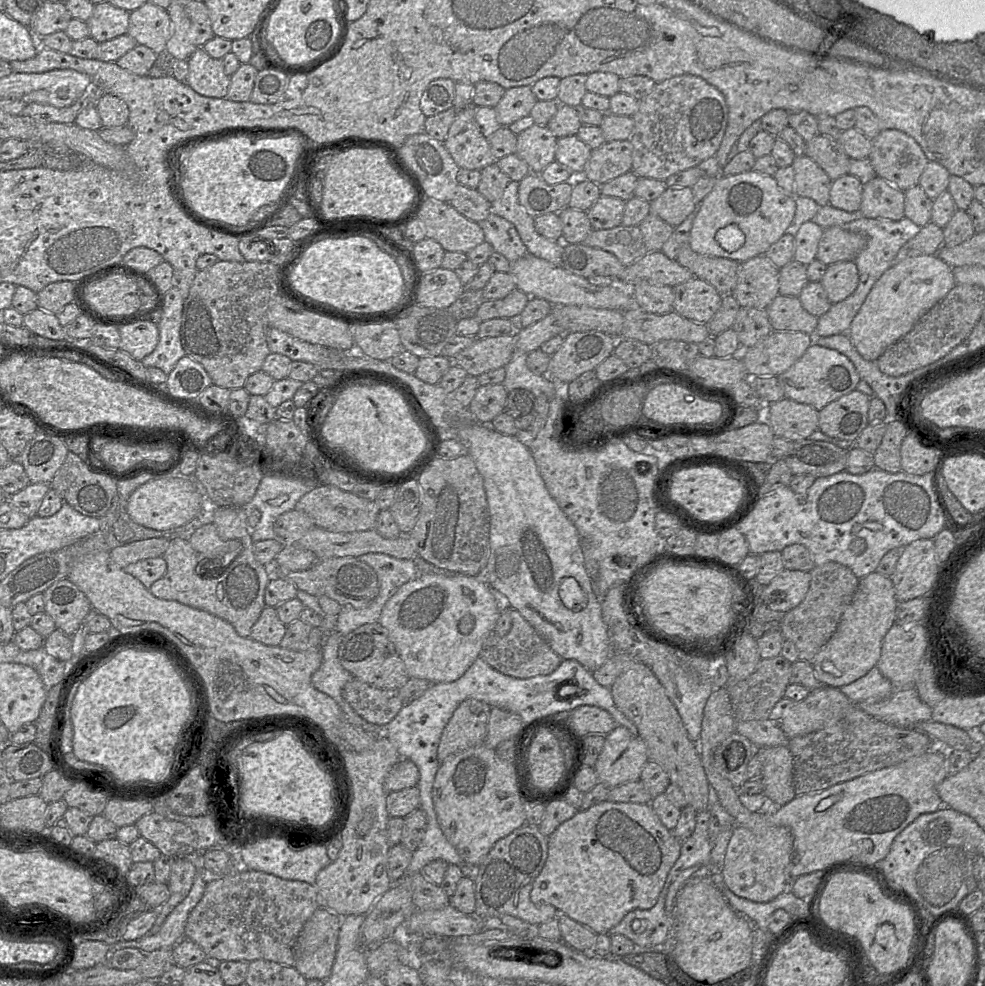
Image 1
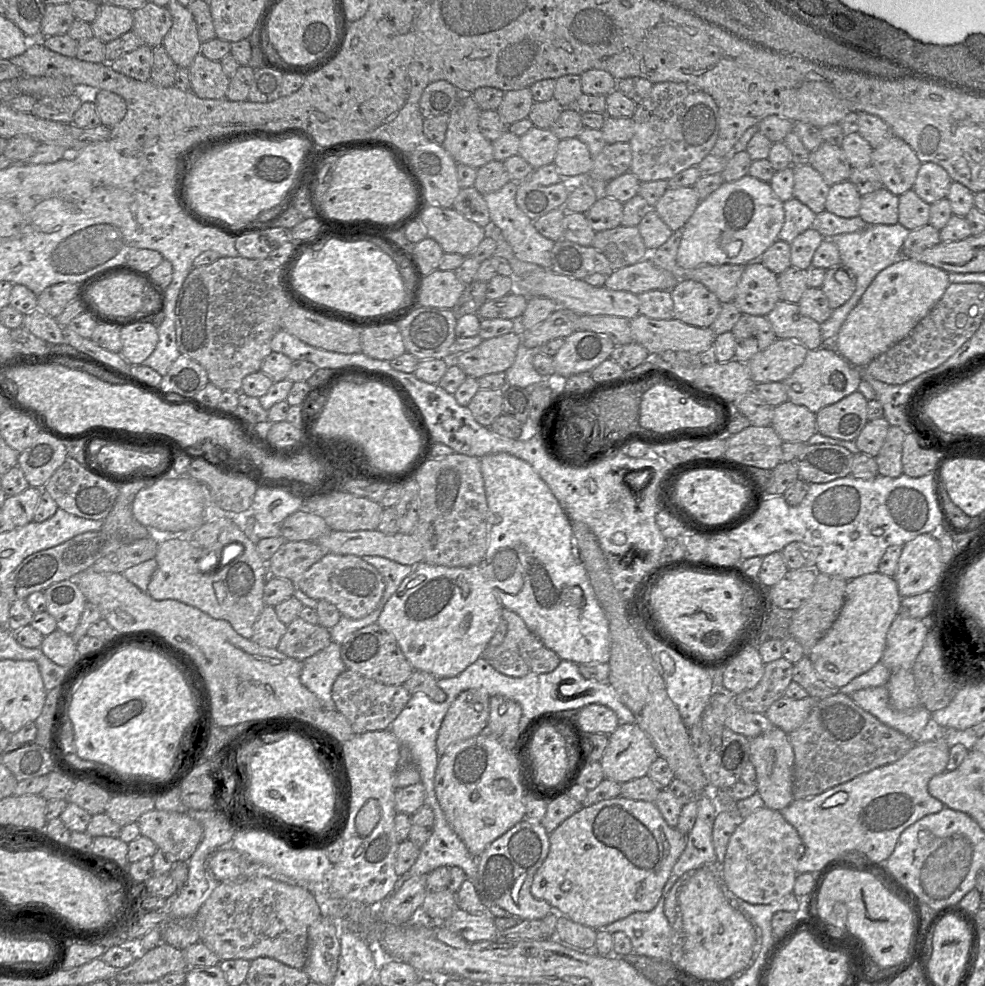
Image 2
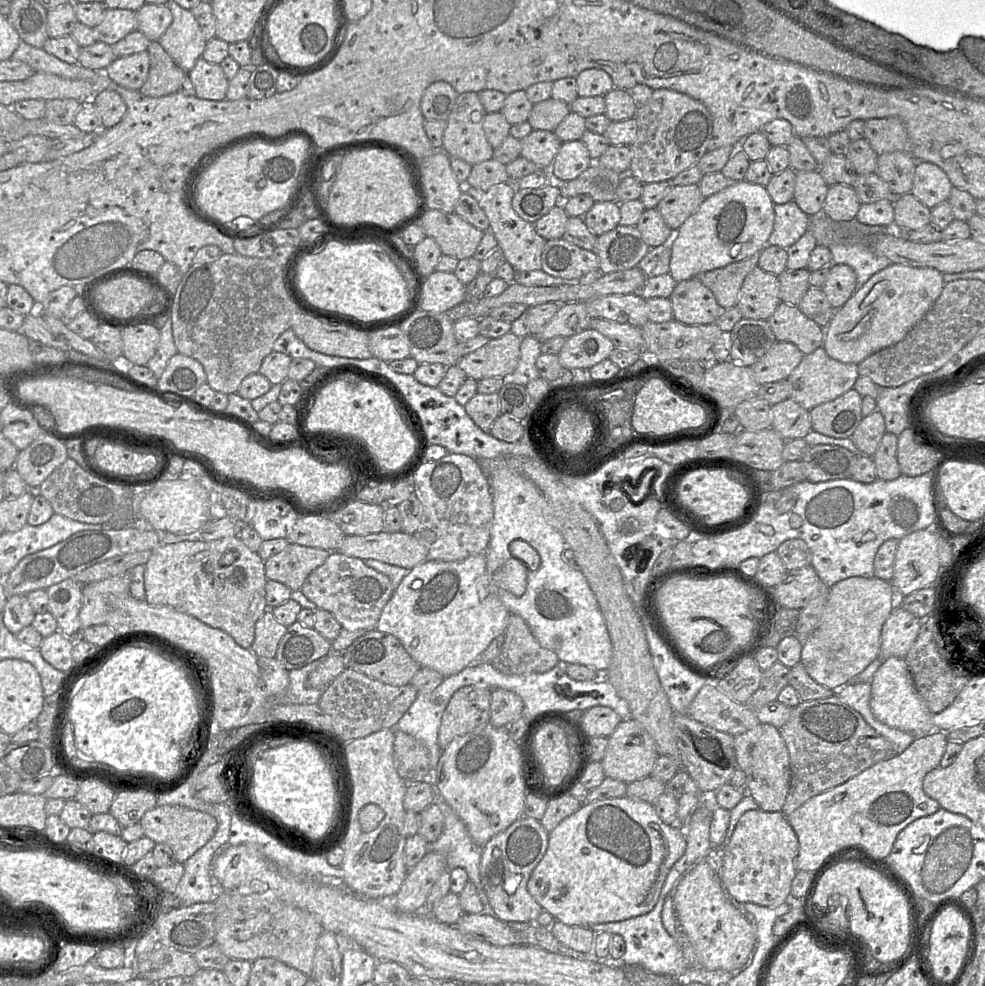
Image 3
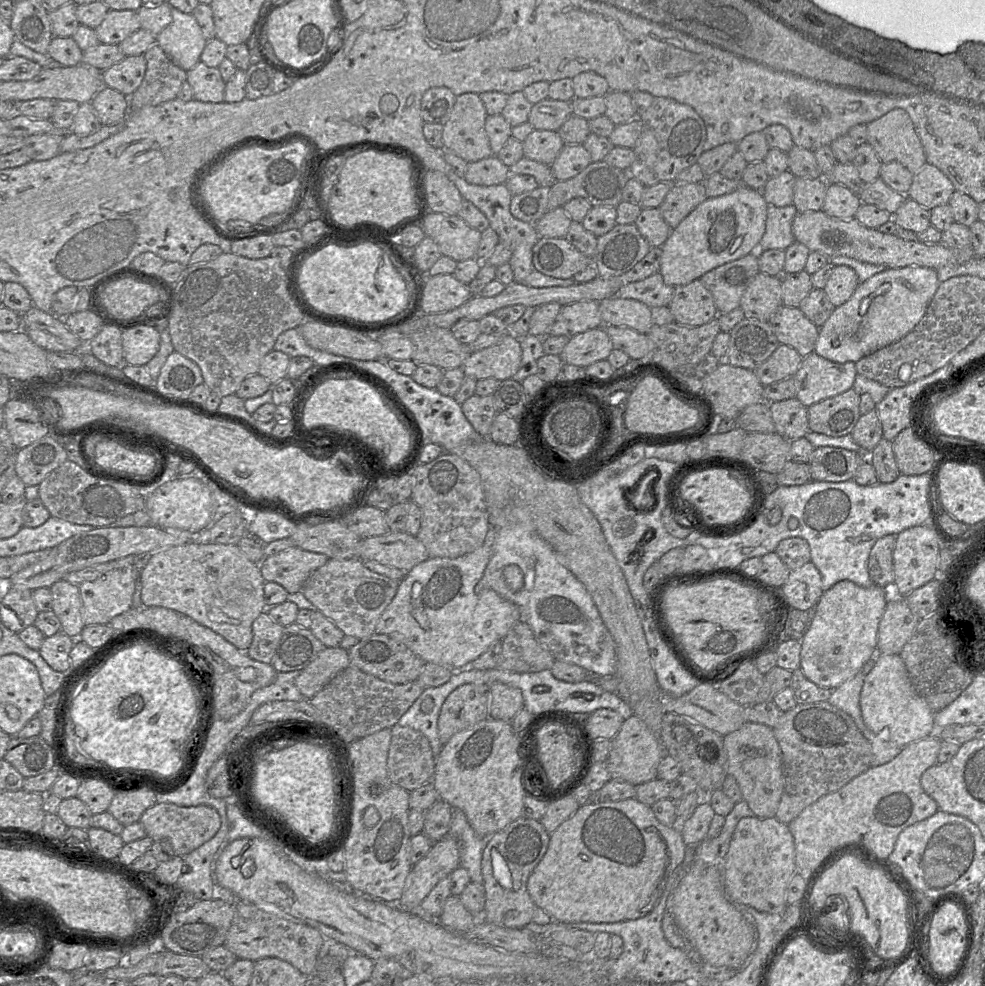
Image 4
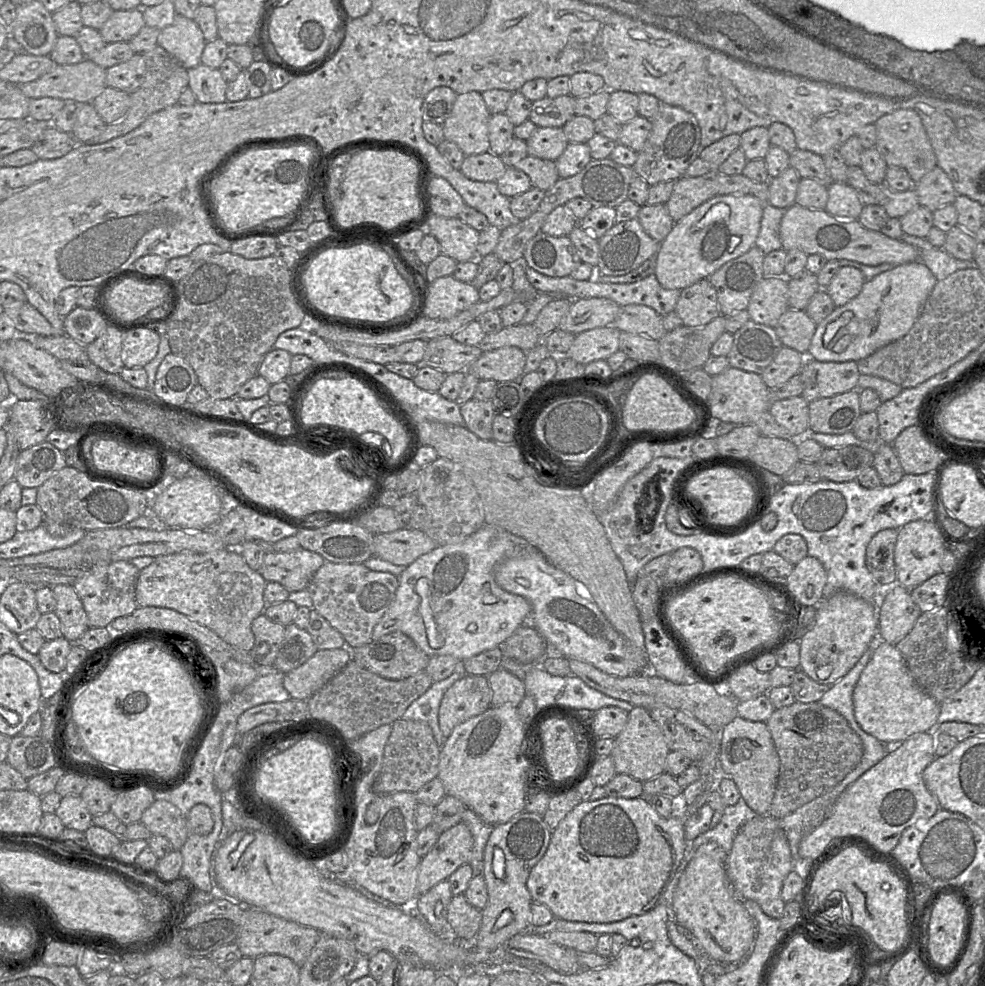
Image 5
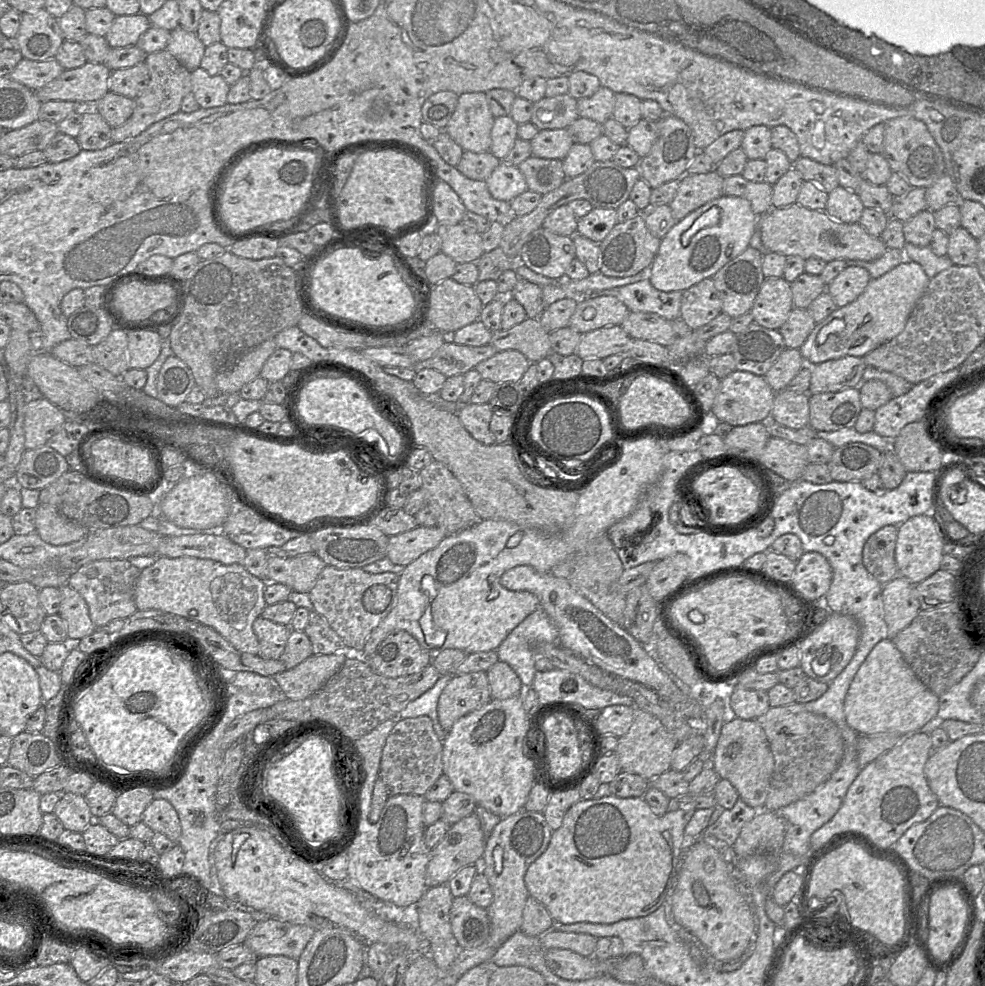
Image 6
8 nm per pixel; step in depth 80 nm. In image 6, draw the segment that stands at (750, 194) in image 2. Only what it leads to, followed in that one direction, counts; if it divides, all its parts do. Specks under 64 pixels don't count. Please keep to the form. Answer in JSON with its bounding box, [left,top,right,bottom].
[648,195,758,292]

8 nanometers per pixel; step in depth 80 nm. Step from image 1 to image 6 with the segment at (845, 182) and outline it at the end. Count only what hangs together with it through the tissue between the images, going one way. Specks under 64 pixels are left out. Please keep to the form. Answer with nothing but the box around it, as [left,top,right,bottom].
[826,185,864,223]

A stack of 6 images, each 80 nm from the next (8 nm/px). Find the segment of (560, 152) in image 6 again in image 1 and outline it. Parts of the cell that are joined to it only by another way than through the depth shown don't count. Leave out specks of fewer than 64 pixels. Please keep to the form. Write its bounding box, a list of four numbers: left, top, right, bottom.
[516,124,557,174]

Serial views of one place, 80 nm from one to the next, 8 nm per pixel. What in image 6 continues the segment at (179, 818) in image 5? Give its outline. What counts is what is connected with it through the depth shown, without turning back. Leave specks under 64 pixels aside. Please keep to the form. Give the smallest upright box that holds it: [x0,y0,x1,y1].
[142,799,181,843]

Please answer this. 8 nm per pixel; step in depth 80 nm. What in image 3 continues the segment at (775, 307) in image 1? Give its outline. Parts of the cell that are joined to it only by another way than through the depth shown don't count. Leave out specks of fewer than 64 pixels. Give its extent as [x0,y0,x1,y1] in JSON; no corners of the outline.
[767,302,825,355]

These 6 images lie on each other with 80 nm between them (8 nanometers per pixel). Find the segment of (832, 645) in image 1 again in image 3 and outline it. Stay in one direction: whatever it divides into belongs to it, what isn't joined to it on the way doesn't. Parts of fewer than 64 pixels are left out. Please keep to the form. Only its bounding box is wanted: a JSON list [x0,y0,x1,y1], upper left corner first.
[800,577,896,691]

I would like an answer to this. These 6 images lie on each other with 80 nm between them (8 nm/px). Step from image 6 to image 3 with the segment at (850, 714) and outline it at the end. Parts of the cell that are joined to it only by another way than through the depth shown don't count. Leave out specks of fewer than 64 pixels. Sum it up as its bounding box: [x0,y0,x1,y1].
[870,657,935,737]

